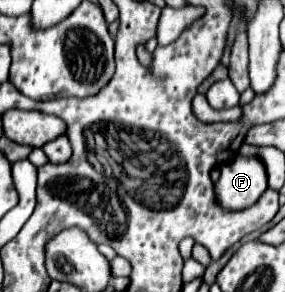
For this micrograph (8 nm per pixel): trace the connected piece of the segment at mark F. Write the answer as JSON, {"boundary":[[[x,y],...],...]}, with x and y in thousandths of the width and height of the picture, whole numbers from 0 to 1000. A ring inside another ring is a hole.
{"boundary":[[[832,534],[775,568],[775,610],[754,630],[761,685],[796,719],[853,719],[909,685],[937,651],[930,562],[895,534]]]}

